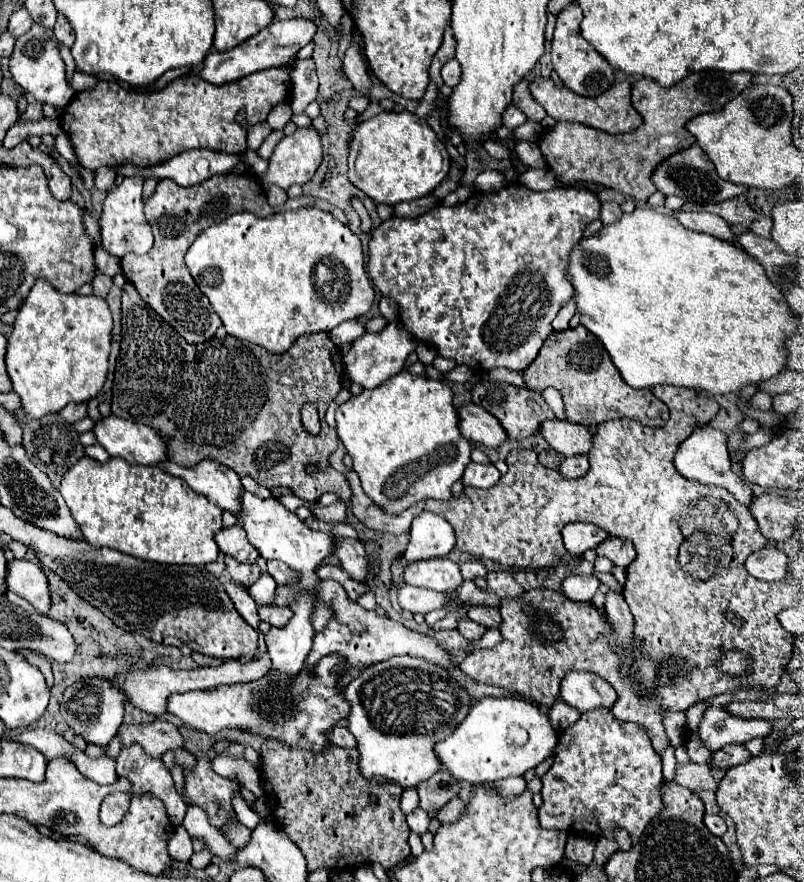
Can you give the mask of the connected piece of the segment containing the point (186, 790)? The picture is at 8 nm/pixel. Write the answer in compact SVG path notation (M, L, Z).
M199 756L195 760L197 764L193 770L183 770L183 794L191 806L199 806L207 812L211 826L223 832L229 822L237 820L231 800L241 792L241 784L233 778L215 774L207 758Z

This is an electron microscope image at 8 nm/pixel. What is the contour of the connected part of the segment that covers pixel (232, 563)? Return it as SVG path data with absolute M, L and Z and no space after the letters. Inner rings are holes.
M225 556L225 570L235 582L239 582L243 586L251 586L261 574L261 570L255 562L253 564L241 564L241 562L233 560L231 556Z

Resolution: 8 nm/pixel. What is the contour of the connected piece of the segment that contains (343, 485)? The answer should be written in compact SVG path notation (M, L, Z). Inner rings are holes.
M131 282L123 286L121 310L121 354L115 366L111 410L119 418L147 424L163 434L167 438L171 462L189 468L203 458L213 458L235 470L239 476L251 476L267 488L287 486L295 496L307 502L317 502L323 492L335 492L343 502L351 498L345 476L333 470L327 462L327 458L337 450L339 440L337 432L327 426L325 412L341 390L343 374L341 350L329 340L327 332L303 334L283 354L271 354L229 334L225 338L189 344L185 338L173 332L173 326L169 326L143 302ZM305 402L317 404L321 418L319 436L307 434L301 424L301 406ZM309 466L315 470L309 472Z

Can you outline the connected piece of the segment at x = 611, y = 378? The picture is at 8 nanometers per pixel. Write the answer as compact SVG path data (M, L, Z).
M585 326L553 332L547 342L543 342L543 350L539 350L535 362L523 370L523 380L527 388L535 392L543 392L547 386L557 388L565 404L565 416L575 424L597 426L607 420L631 418L655 428L665 426L669 420L667 406L655 398L651 390L635 390L623 382L603 344Z

